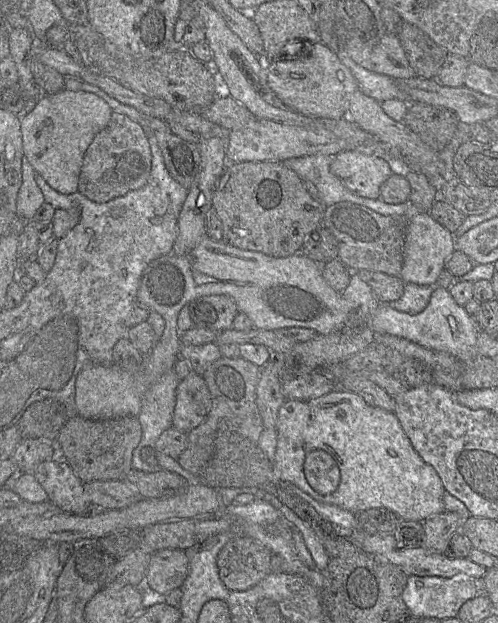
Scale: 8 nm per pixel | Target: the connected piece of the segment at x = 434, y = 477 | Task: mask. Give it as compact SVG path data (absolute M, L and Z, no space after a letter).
M336 387L328 394L309 401L285 400L278 412L276 424L277 447L273 461L273 471L282 483L291 483L322 503L337 505L353 513L371 508L386 508L401 520L423 522L429 516L445 511L443 494L445 488L435 469L425 463L413 448L409 438L403 431L400 422L393 412L369 405L360 395L344 388Z

